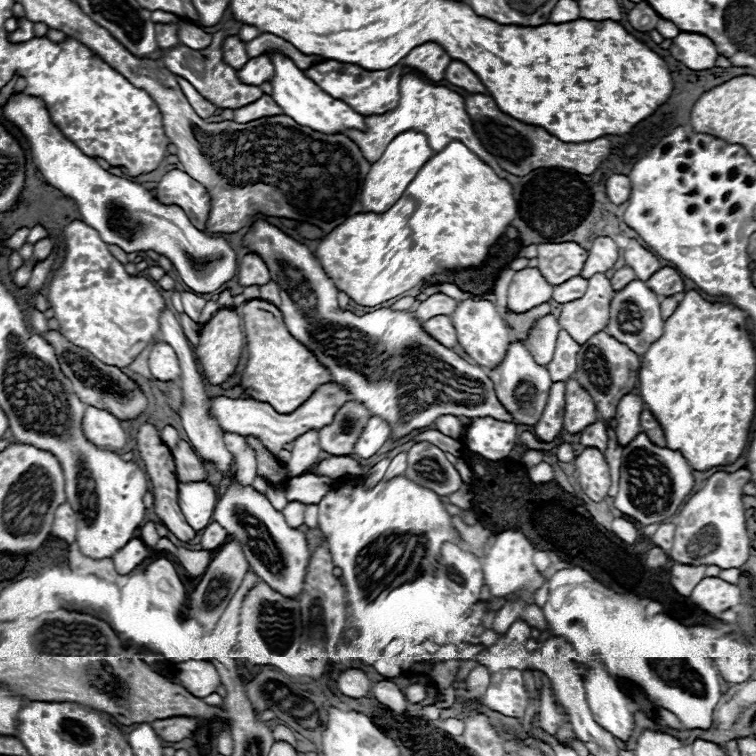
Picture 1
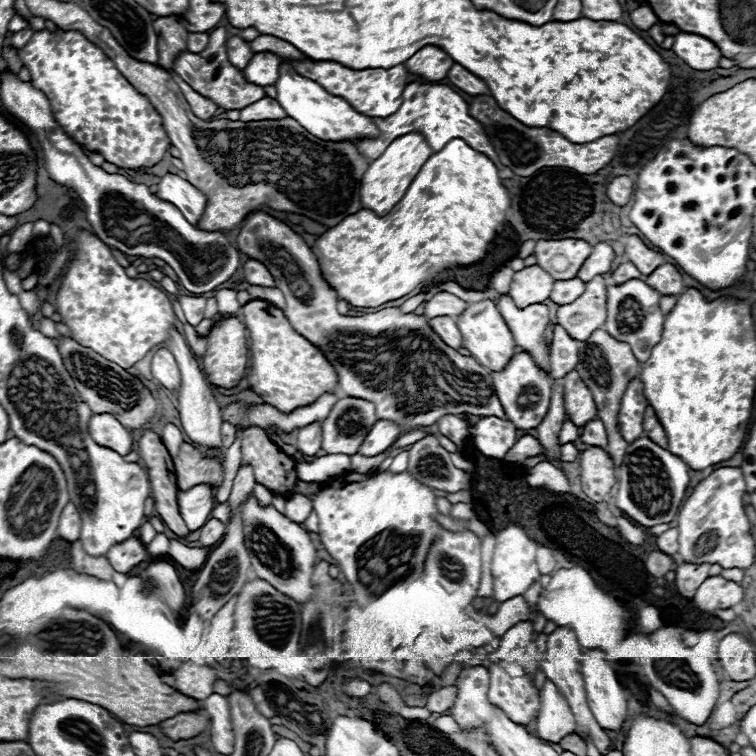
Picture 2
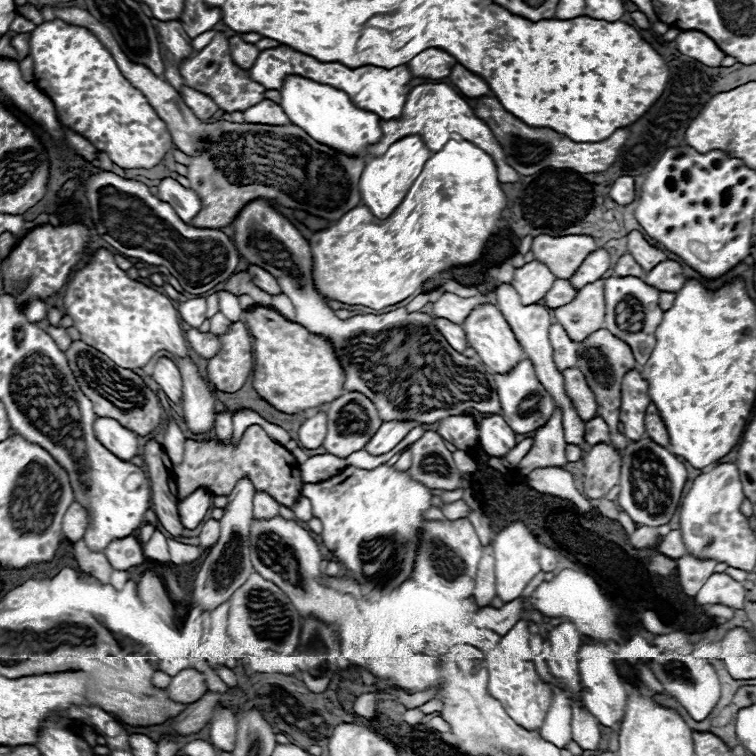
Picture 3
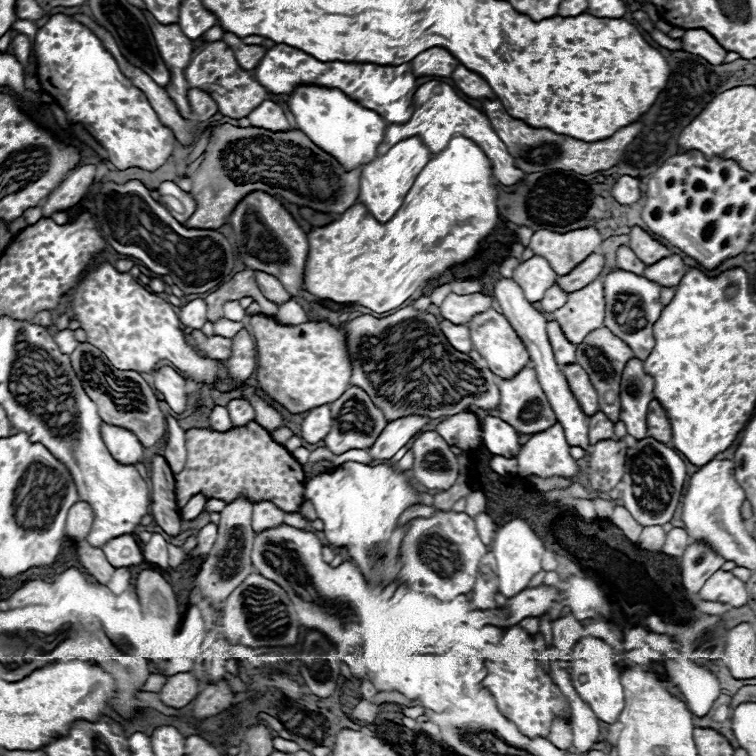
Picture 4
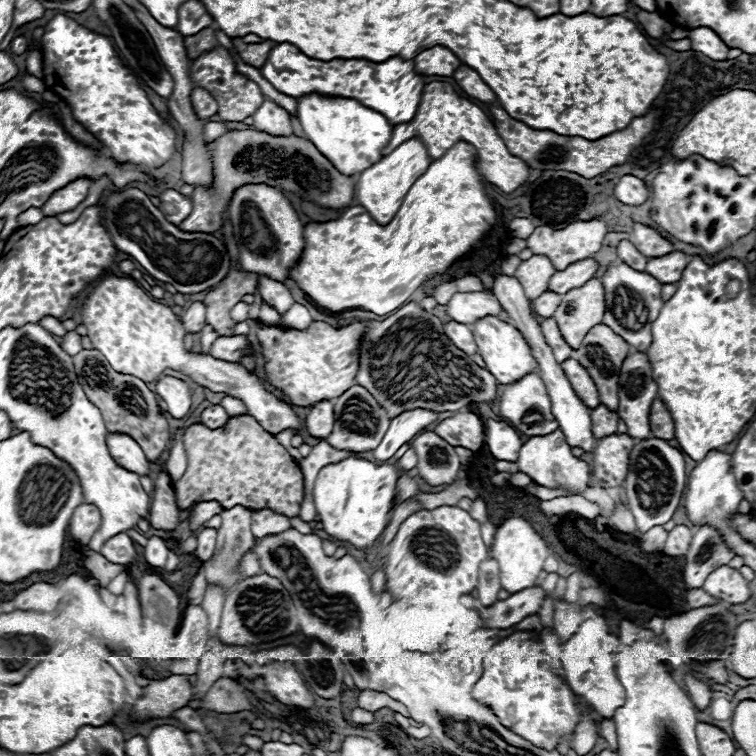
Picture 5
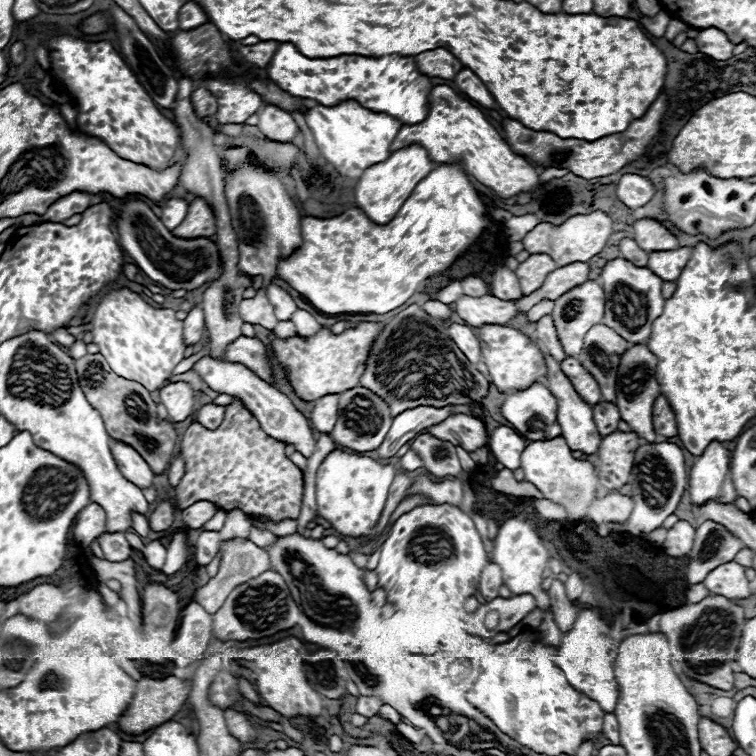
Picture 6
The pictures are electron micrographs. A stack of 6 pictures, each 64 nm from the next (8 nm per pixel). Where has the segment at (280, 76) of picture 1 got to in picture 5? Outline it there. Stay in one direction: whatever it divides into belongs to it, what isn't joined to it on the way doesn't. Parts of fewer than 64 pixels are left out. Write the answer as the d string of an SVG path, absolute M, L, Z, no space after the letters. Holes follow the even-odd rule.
M316 94L300 96L298 118L308 140L346 176L358 176L366 166L382 160L382 150L390 142L394 130L394 124L390 124L384 114L366 108L352 98L320 98Z

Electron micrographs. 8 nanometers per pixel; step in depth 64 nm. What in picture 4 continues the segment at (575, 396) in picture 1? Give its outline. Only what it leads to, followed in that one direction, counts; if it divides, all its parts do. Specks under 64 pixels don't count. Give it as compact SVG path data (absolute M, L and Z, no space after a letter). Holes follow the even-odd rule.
M566 364L562 366L562 372L566 374L566 380L570 382L570 390L574 390L574 396L578 398L578 404L582 410L586 410L588 416L598 412L598 396L596 390L582 366L578 364Z

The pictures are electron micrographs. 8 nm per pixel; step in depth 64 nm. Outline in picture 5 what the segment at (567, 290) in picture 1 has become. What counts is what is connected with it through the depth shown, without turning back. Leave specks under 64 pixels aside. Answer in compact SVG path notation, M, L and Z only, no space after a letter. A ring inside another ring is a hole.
M544 292L542 296L538 296L536 300L532 300L532 314L540 316L540 318L550 318L554 314L554 310L558 308L558 302L560 302L560 294L550 294L550 292Z

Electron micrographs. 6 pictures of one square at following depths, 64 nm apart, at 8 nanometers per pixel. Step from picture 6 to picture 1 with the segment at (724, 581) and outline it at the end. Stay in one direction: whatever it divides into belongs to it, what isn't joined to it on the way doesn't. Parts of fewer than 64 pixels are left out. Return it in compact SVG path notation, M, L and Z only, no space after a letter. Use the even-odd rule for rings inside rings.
M704 578L702 582L698 582L698 586L694 588L694 592L690 594L690 600L710 612L710 614L718 614L724 612L736 604L740 604L740 588L736 584L724 582L720 578Z

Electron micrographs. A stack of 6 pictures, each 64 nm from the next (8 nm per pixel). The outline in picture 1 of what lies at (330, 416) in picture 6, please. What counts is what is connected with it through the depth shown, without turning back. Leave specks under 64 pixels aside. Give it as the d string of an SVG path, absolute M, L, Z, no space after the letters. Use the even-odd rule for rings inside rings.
M308 430L304 434L300 434L294 440L294 448L292 448L292 458L288 462L288 470L290 470L290 478L300 476L302 470L312 468L318 462L318 454L320 454L320 442L318 442L318 430Z

